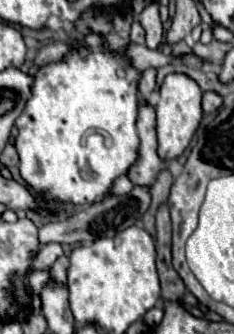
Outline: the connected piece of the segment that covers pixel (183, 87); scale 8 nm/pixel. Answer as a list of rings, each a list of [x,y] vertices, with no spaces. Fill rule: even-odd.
[[[172,73],[160,87],[160,103],[156,107],[156,131],[158,131],[158,155],[164,161],[178,159],[190,145],[196,129],[202,121],[202,91],[196,81],[186,75]]]

